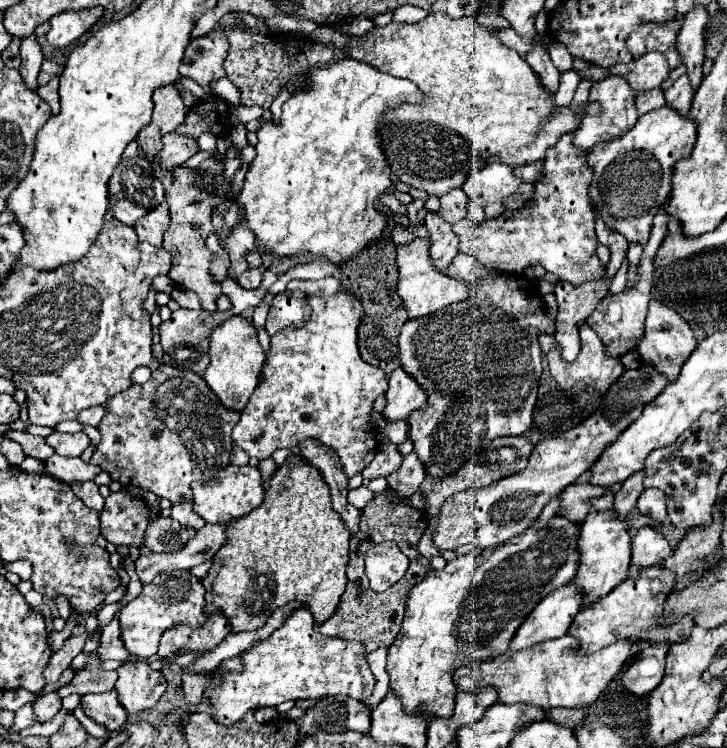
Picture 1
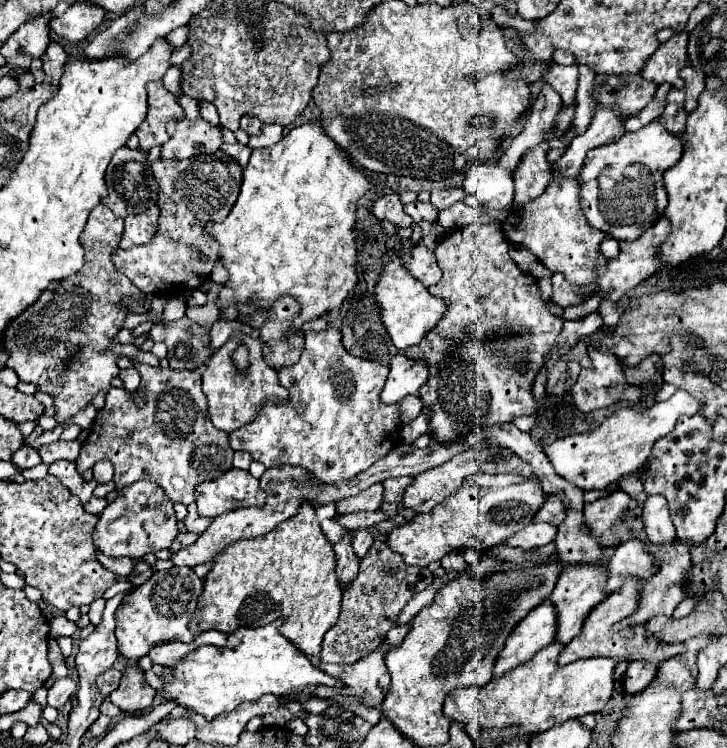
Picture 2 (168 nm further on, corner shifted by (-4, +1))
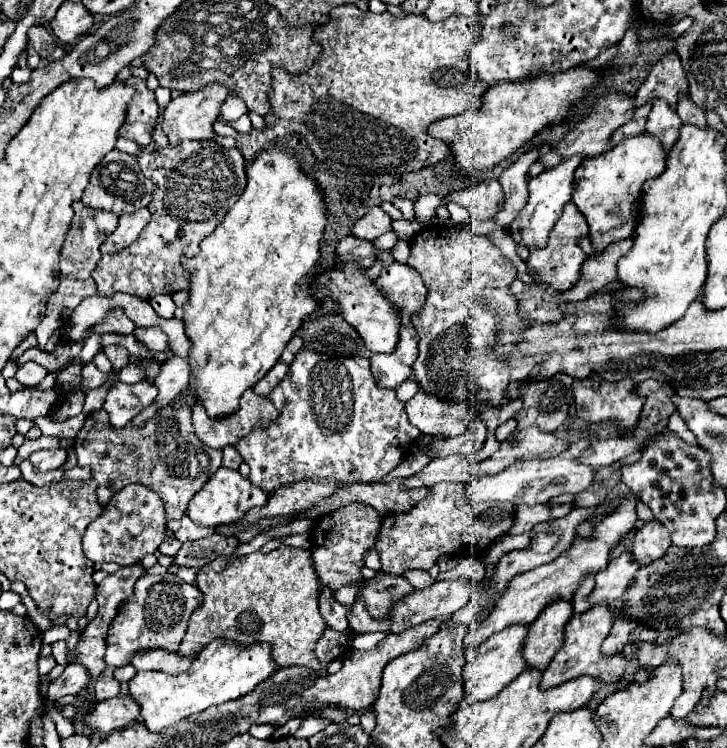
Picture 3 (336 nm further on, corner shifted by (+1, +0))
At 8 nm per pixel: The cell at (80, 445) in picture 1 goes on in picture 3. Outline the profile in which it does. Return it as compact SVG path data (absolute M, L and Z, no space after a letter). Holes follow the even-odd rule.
M48 448L48 450L38 450L30 456L30 462L40 470L40 472L48 472L48 470L56 470L62 468L62 464L66 462L66 450L62 448Z

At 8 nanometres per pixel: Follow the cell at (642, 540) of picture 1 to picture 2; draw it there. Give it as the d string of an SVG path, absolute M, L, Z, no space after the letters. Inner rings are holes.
M629 539L621 543L609 561L609 577L635 575L645 581L657 571L655 557L645 551L645 543L641 539Z

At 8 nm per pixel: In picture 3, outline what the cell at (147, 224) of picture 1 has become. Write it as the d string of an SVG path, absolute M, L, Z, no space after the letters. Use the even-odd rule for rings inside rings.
M146 208L120 216L118 228L106 238L106 242L102 244L100 250L104 254L114 254L114 252L120 252L122 248L128 248L140 236L140 232L148 224L148 220L150 220L150 212Z

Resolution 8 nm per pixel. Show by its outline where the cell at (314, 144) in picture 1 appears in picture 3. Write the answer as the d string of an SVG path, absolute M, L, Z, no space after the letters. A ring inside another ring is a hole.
M284 146L260 152L246 168L246 174L248 186L244 194L216 230L202 240L200 254L182 260L190 280L188 300L182 306L182 322L186 324L186 336L192 346L188 354L190 382L180 396L188 406L200 402L212 420L226 418L238 410L238 400L244 390L262 380L278 362L284 346L300 328L302 316L318 308L318 302L300 284L318 262L318 244L326 224L326 204L318 184L300 172L298 158Z

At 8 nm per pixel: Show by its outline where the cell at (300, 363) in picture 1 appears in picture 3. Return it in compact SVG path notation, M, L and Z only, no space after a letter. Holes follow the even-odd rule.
M306 350L298 352L288 368L286 378L270 394L272 404L278 410L278 418L266 430L252 430L242 438L236 448L244 462L250 466L250 482L264 492L274 492L282 484L294 484L298 480L322 478L328 482L380 482L392 468L396 468L408 454L420 432L414 428L404 412L404 404L396 398L396 390L378 388L370 374L370 362L342 360L332 362L324 354Z

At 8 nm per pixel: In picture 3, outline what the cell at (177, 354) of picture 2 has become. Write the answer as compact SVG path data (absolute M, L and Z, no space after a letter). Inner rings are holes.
M136 328L132 334L150 352L166 352L168 350L168 336L160 328Z

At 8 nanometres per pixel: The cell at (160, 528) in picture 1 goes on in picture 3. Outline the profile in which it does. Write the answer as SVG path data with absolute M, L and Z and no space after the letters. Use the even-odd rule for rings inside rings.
M166 538L166 540L164 540L164 544L160 544L160 546L158 546L158 552L174 558L174 556L178 554L180 546L182 546L182 542L178 542L176 538Z

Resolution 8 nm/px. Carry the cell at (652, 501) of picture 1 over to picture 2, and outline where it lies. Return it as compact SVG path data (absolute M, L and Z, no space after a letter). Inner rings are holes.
M651 495L643 503L643 523L649 543L663 545L675 539L675 527L669 515L667 499L663 499L661 495Z

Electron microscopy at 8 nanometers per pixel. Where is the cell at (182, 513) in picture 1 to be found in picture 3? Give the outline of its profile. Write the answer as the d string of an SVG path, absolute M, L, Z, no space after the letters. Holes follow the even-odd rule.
M184 516L184 518L180 520L180 528L176 530L174 536L176 536L180 542L188 542L188 540L200 540L200 538L206 538L206 536L210 536L210 534L214 534L212 528L196 526L188 516Z

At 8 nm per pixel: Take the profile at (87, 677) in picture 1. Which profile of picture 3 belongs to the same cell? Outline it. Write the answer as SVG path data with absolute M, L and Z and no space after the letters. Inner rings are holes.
M100 676L96 680L96 686L94 686L94 696L96 700L106 700L106 698L112 698L120 692L120 682L112 676Z

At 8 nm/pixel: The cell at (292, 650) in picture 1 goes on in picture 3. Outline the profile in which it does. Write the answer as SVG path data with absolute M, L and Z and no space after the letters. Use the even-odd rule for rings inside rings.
M214 640L198 654L198 658L194 658L190 670L186 670L184 674L168 676L164 672L138 672L136 678L128 682L128 696L136 700L136 704L140 706L144 726L150 732L160 732L166 726L180 722L190 714L204 712L212 704L224 704L228 700L244 696L276 670L278 666L270 656L268 644L238 648L232 642Z

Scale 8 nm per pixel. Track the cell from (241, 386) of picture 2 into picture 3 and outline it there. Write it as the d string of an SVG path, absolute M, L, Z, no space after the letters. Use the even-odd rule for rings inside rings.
M246 390L242 394L238 412L222 420L210 420L200 406L196 406L192 412L196 436L202 440L202 444L210 448L224 448L228 444L236 444L254 428L268 428L274 418L274 404L268 398L256 396L252 390Z

